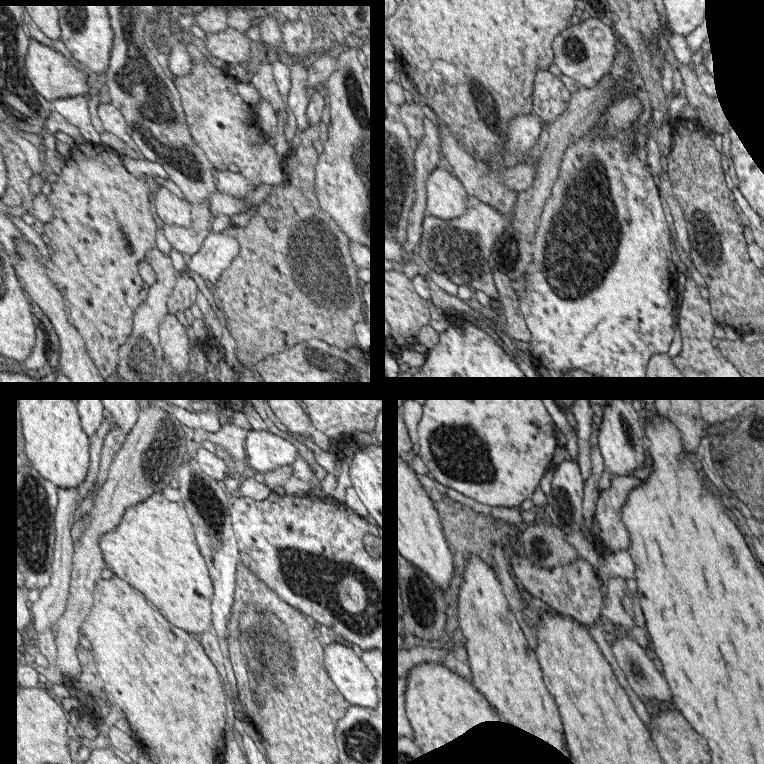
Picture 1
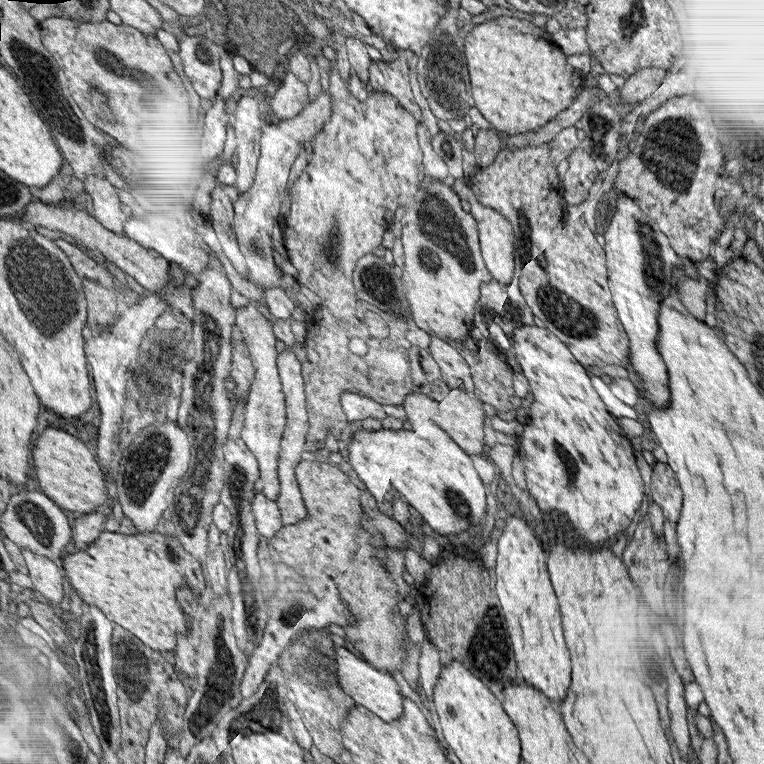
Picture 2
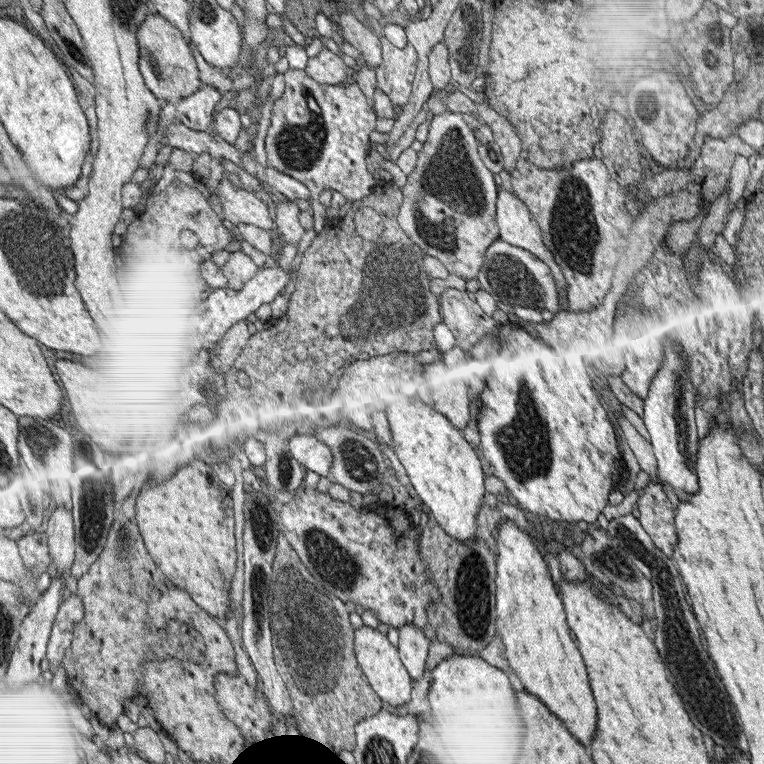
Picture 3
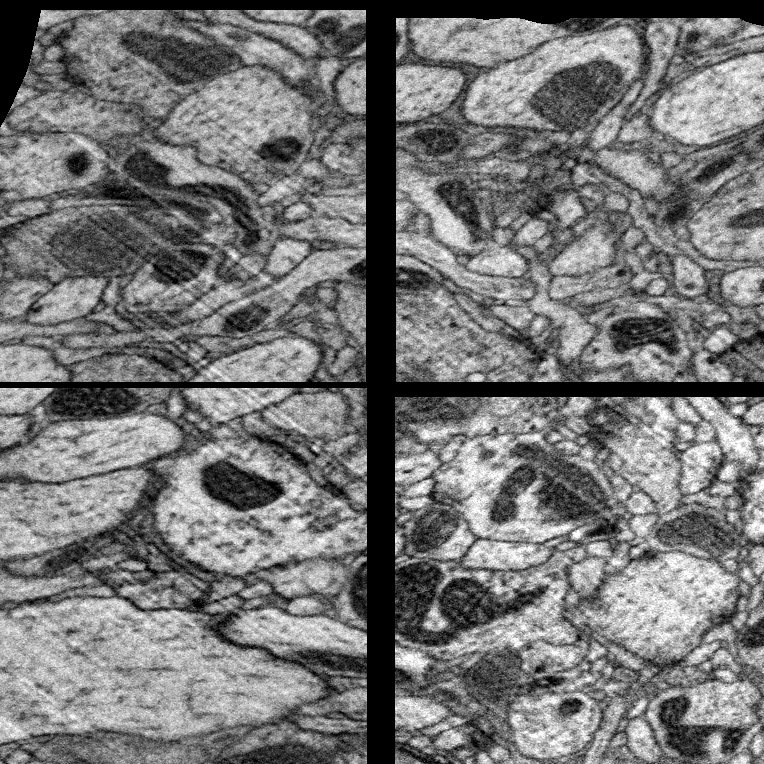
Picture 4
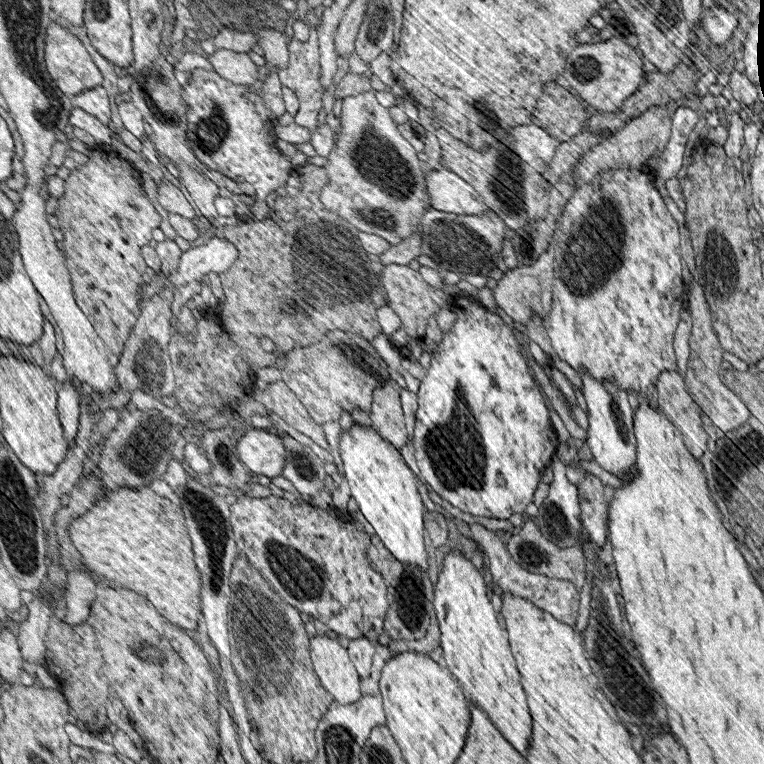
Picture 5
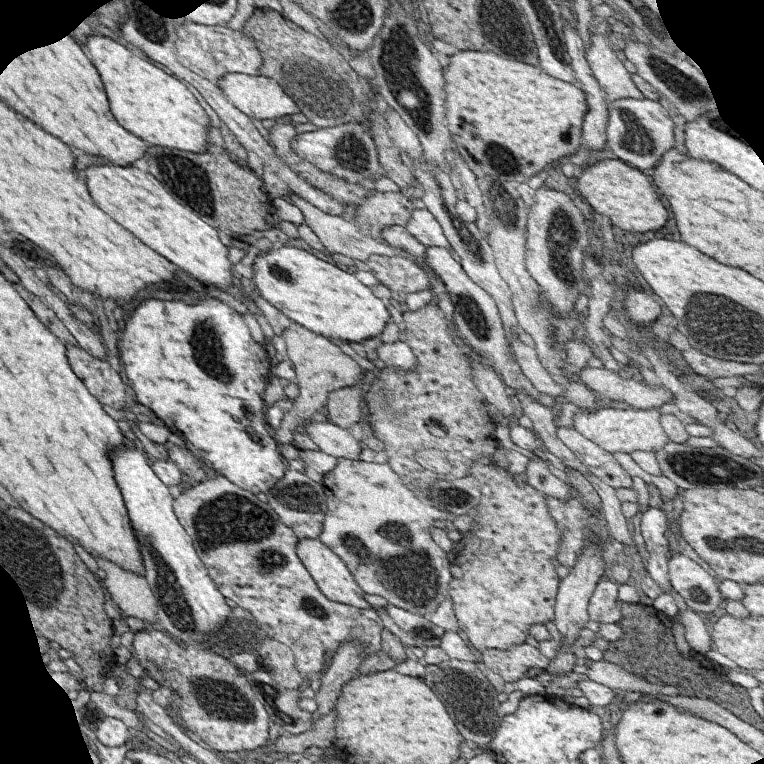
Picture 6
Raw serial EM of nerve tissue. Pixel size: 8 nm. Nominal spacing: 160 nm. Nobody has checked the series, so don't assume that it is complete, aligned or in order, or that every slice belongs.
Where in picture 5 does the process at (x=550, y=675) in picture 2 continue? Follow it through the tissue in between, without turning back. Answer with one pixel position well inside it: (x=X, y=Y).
(x=471, y=645)

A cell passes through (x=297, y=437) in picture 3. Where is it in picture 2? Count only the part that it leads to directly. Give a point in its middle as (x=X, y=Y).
(x=266, y=511)

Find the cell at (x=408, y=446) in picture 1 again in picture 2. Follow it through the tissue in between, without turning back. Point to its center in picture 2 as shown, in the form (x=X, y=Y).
(x=458, y=412)

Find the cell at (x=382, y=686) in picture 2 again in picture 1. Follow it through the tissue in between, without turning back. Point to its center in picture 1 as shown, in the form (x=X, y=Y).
(x=352, y=678)

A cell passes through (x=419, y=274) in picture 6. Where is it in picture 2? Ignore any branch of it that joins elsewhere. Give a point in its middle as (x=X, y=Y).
(x=321, y=545)

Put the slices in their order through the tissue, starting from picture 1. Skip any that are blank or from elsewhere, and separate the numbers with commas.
1, 5, 3, 4, 6, 2

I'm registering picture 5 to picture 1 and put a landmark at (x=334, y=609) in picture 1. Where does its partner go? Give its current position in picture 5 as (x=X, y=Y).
(x=319, y=603)

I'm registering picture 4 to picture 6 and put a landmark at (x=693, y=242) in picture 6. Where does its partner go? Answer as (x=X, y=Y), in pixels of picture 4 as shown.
(x=490, y=71)

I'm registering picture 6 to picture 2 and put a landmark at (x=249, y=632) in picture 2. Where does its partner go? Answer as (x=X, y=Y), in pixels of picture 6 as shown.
(x=380, y=107)

